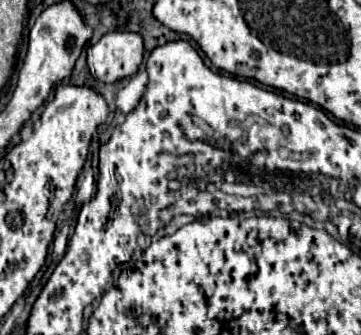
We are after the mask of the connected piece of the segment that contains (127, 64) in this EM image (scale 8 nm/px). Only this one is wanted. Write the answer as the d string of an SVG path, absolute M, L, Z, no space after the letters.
M108 32L88 48L88 68L100 82L118 82L138 72L142 64L142 38L132 32Z

